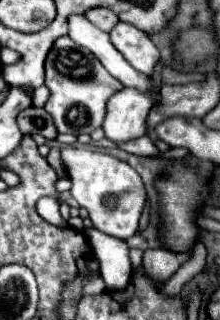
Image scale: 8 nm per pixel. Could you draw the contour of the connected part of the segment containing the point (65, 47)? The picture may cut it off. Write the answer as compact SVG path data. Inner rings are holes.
M69 37L57 39L49 51L45 61L45 85L51 91L45 109L53 115L57 131L73 135L93 133L99 129L107 113L107 101L111 95L123 89L123 85L113 75L109 75L109 71L105 71L91 51L85 51L85 47L79 47Z

